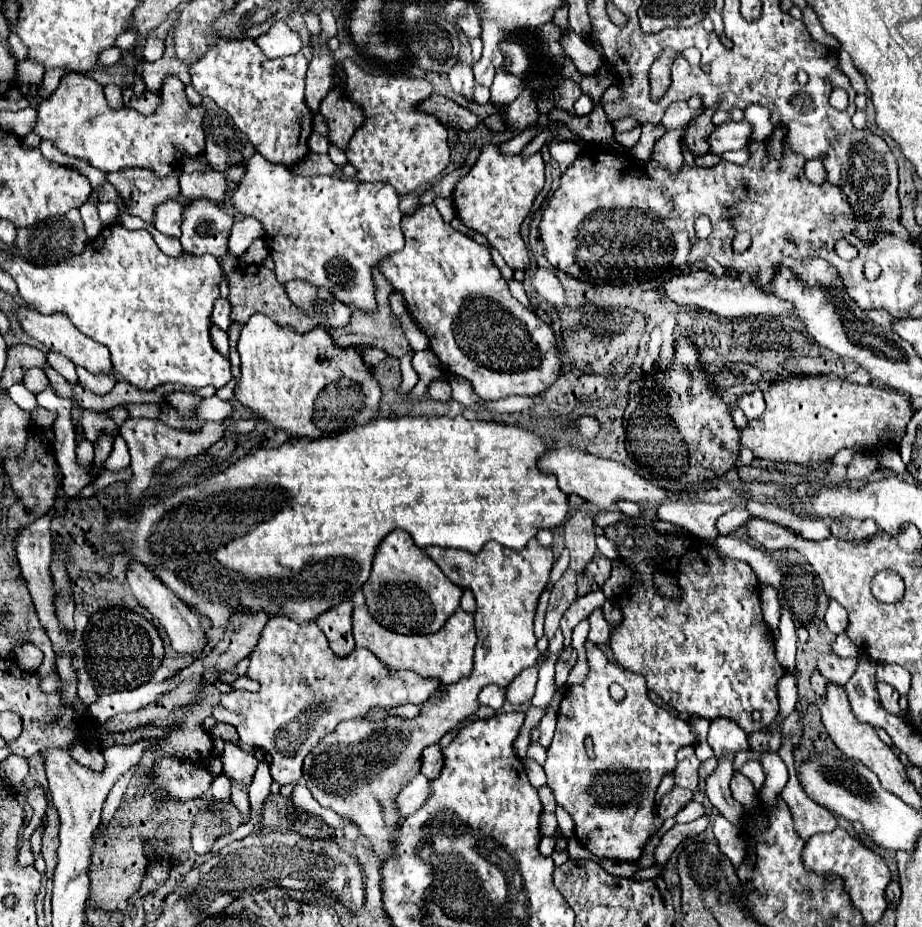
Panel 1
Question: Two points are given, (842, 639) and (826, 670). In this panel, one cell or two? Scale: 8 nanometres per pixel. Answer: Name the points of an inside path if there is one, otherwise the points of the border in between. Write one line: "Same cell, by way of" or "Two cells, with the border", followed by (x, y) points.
Two cells, with the border (832, 652), (834, 654), (837, 654), (838, 656), (841, 656), (842, 658), (858, 657)

